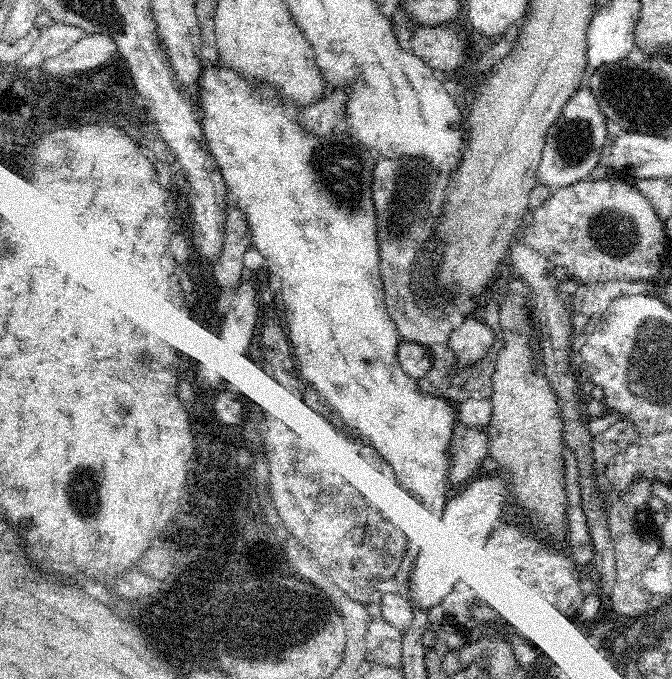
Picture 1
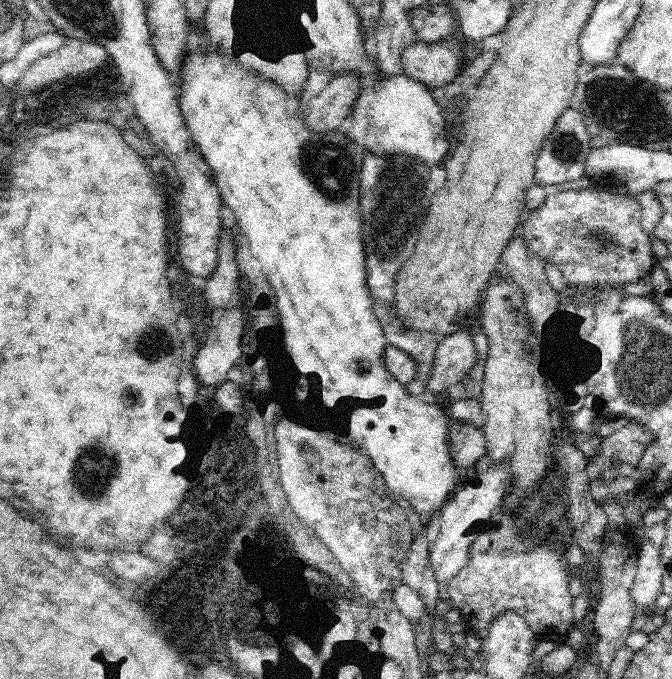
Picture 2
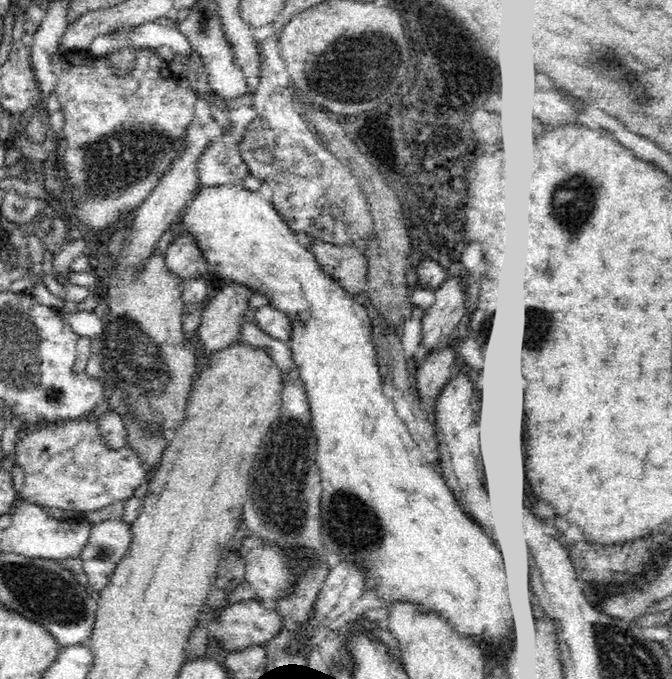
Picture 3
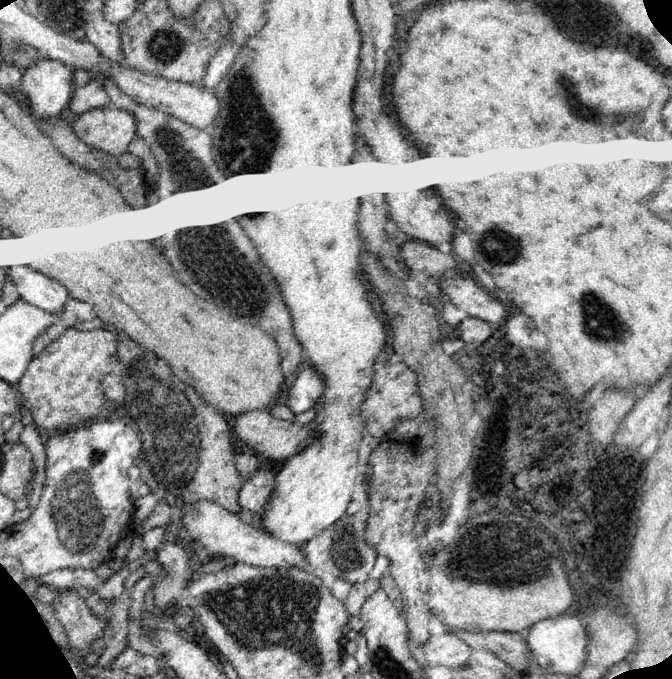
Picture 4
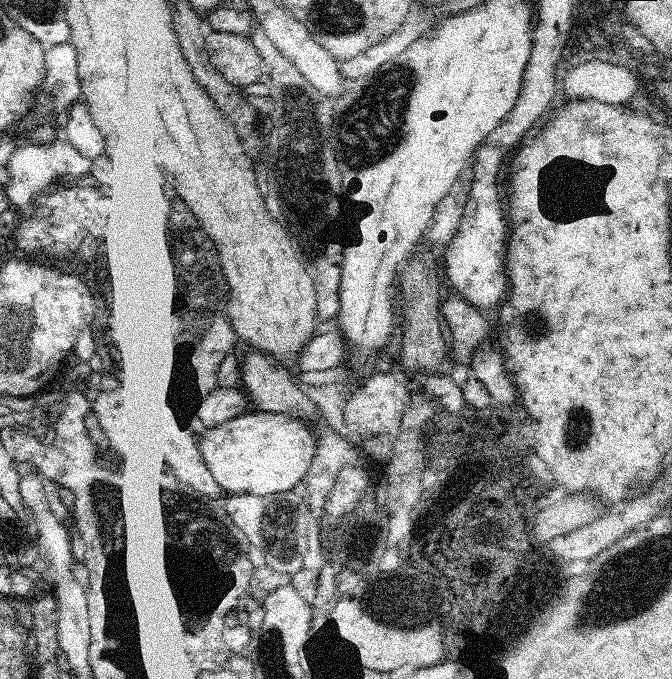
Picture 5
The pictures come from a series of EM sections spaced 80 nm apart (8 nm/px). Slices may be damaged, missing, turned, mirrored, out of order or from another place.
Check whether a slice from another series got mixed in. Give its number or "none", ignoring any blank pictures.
none

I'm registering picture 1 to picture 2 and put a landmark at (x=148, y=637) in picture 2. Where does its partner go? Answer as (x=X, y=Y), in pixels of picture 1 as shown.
(x=138, y=649)

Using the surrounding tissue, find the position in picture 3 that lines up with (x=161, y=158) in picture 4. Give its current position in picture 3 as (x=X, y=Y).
(x=276, y=572)

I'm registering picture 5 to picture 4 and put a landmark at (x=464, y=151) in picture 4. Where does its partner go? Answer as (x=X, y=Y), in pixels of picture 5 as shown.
(x=551, y=247)

